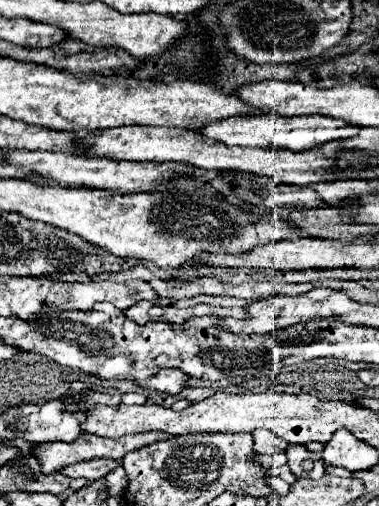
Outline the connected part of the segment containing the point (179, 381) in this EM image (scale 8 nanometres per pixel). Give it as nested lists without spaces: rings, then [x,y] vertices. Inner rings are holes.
[[[163,368],[159,370],[151,380],[141,380],[137,384],[141,386],[147,386],[147,388],[153,388],[157,392],[167,392],[167,394],[179,394],[181,390],[187,388],[187,380],[189,376],[181,370],[171,370],[171,368]]]

